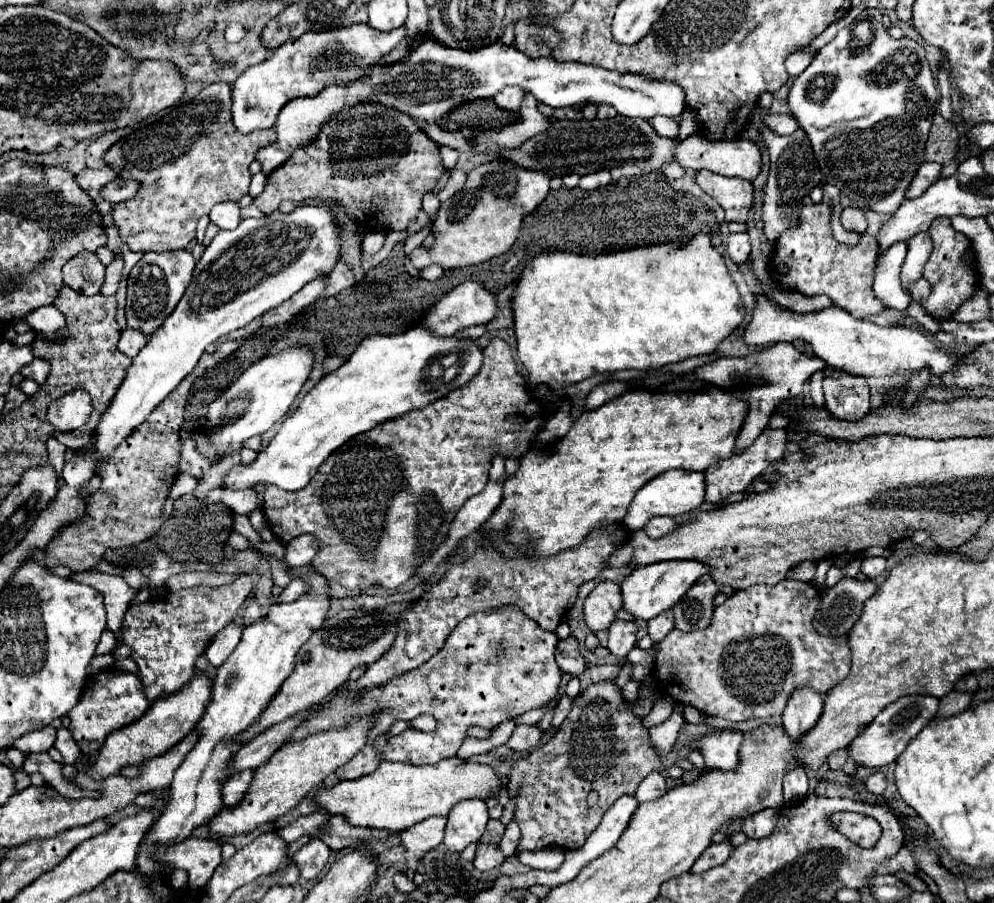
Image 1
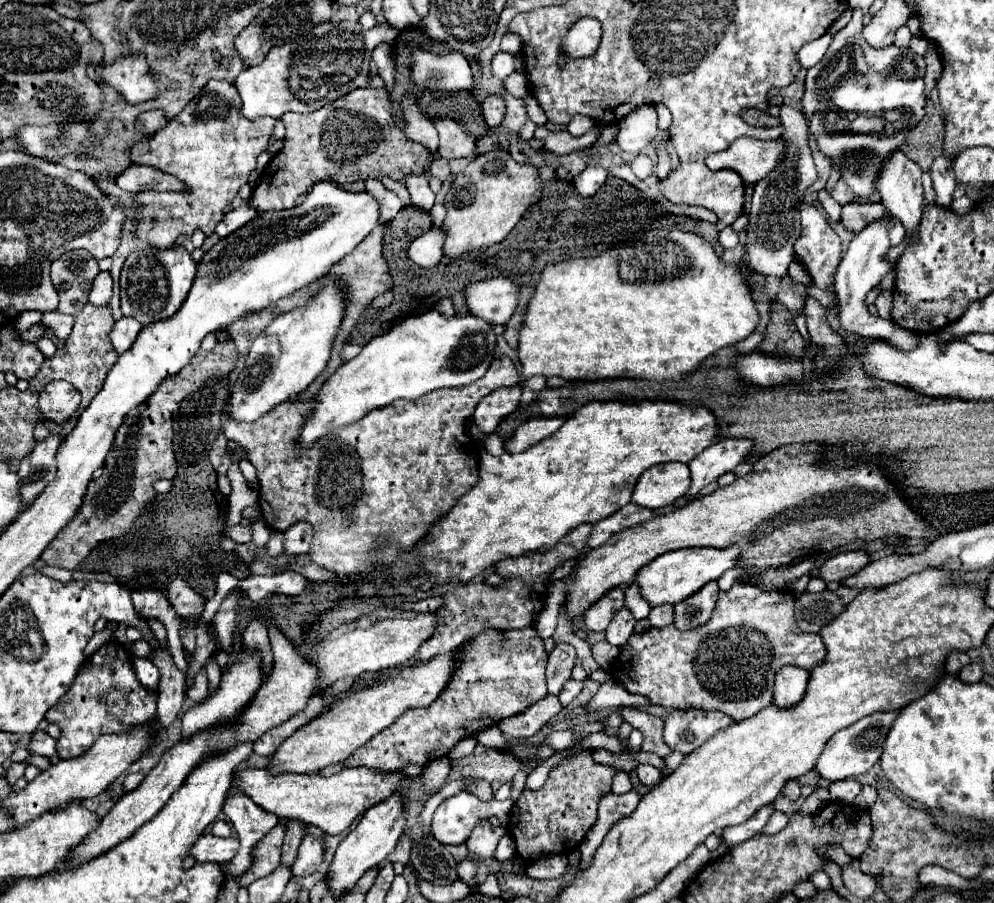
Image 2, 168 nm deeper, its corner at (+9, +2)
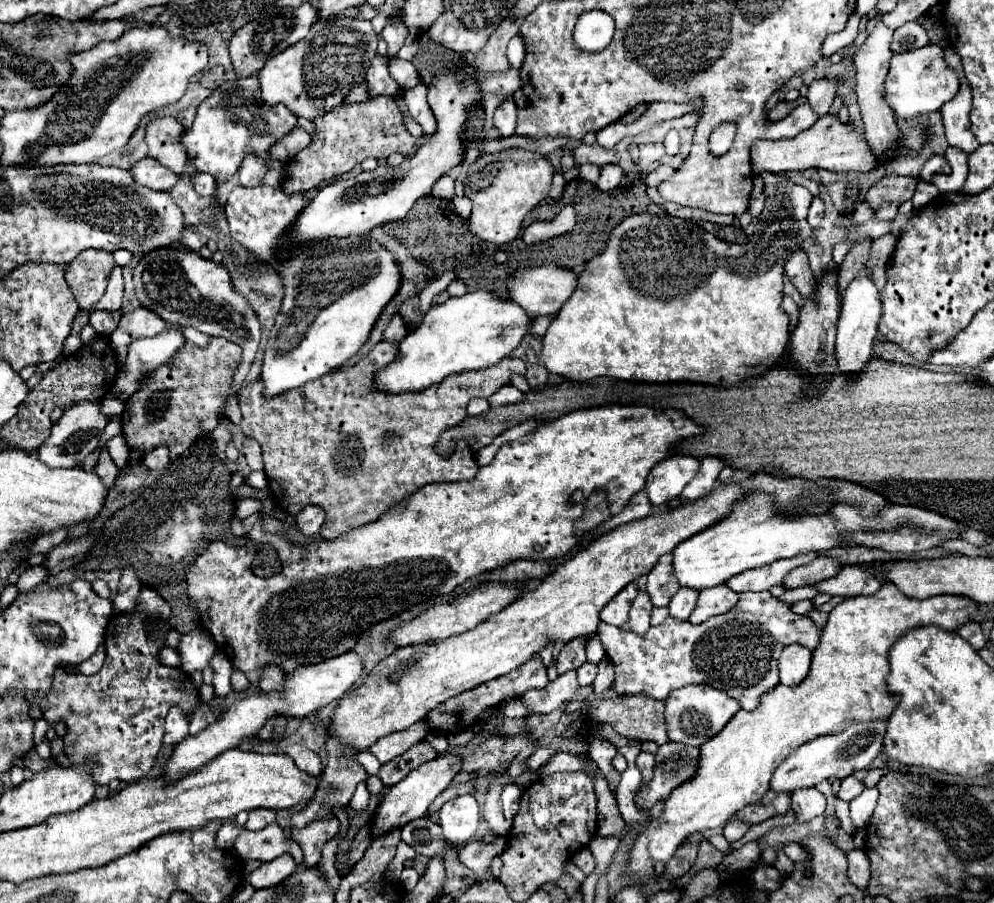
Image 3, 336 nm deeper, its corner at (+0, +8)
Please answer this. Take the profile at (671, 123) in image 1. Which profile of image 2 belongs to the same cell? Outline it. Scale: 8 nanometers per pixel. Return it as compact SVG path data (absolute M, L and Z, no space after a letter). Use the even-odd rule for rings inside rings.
M644 104L636 110L632 110L626 118L622 118L620 132L618 132L618 146L626 152L640 152L646 148L654 136L656 136L656 126L658 124L658 114L656 108L650 104Z

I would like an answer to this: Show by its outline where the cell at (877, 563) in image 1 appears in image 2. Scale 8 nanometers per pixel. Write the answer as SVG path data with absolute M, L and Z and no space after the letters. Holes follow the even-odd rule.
M862 550L860 552L840 552L822 564L814 578L822 578L824 582L842 580L846 576L856 574L856 570L860 570L868 560L870 560L868 554Z

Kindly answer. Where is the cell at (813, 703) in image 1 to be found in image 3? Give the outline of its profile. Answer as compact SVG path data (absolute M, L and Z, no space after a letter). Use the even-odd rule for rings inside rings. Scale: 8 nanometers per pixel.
M785 646L779 658L779 676L781 684L797 686L805 680L811 666L811 652L803 646Z

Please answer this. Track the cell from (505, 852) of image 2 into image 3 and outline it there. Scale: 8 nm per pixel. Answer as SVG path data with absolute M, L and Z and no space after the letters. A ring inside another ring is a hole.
M497 838L493 842L467 842L459 850L459 860L477 874L477 882L493 882L491 862L499 856L507 846L507 838Z

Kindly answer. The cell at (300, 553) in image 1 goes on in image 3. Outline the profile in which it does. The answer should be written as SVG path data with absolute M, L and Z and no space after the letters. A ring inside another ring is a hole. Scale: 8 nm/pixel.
M307 506L301 514L297 514L297 530L309 538L319 536L323 522L325 522L325 514L319 506Z

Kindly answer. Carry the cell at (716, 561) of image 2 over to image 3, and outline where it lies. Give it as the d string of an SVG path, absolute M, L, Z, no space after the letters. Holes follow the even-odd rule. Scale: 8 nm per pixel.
M753 494L743 502L737 502L725 520L675 546L671 552L673 576L685 588L705 590L727 582L731 576L743 570L759 568L771 564L777 558L793 558L795 554L811 550L827 552L841 542L883 548L887 552L919 552L939 546L951 538L953 530L959 528L959 522L917 506L889 506L883 508L875 518L863 518L857 508L839 504L833 508L833 514L785 520L773 512L771 496Z

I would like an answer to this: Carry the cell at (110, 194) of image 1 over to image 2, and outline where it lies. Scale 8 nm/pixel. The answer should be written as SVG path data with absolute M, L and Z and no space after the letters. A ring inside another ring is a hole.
M130 164L122 174L116 176L116 186L128 192L144 192L144 190L156 190L156 192L184 192L184 182L176 180L170 174L160 172L158 168L144 166L144 164Z

